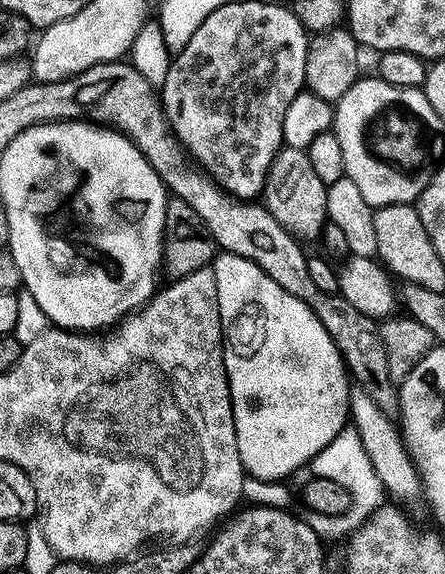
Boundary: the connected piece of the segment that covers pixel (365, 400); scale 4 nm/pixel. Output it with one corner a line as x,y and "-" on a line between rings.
359,386
350,388
350,403
348,414
352,426
358,431
358,437
365,447
367,457
373,463
374,473
377,475
380,486
393,496
396,502
405,504
416,498
419,499
422,492
422,482
419,480
418,470
410,459
410,454
403,444
402,434
396,422
386,413
383,413
377,403

